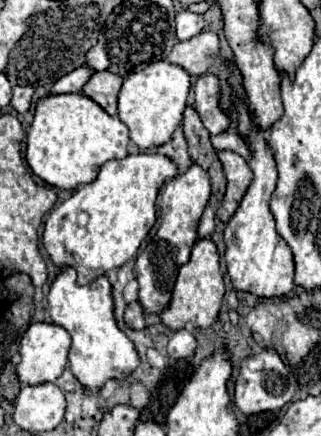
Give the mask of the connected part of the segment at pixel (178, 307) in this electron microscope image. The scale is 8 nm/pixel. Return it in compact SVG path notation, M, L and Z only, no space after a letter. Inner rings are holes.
M200 237L194 243L190 261L180 267L170 305L160 313L160 321L172 331L176 329L194 331L196 327L210 327L220 313L222 297L224 297L224 277L220 271L220 253L210 237Z

